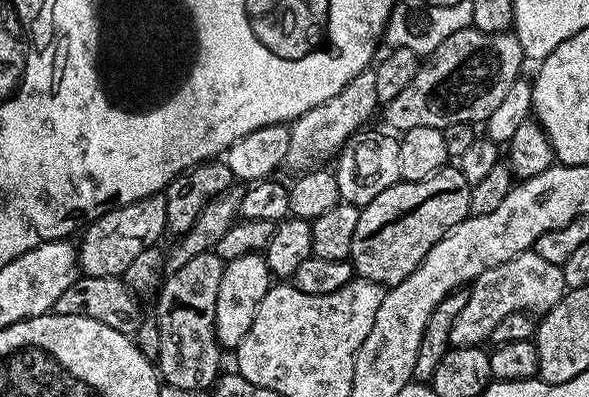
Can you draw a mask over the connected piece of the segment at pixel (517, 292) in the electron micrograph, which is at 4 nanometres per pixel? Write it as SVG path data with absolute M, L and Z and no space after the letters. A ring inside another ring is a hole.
M535 249L524 251L518 257L510 257L510 261L502 261L502 265L494 265L494 269L486 269L471 284L468 300L462 313L454 321L450 331L452 347L478 347L491 340L494 328L502 317L510 317L510 313L529 312L543 317L558 301L562 301L569 290L564 280L564 269L559 263L551 263L538 257Z

